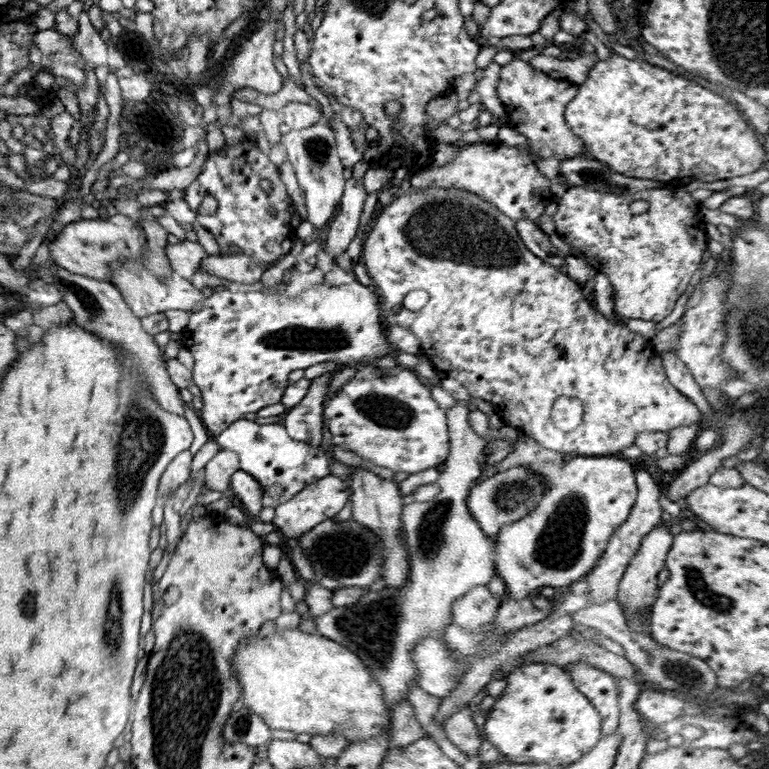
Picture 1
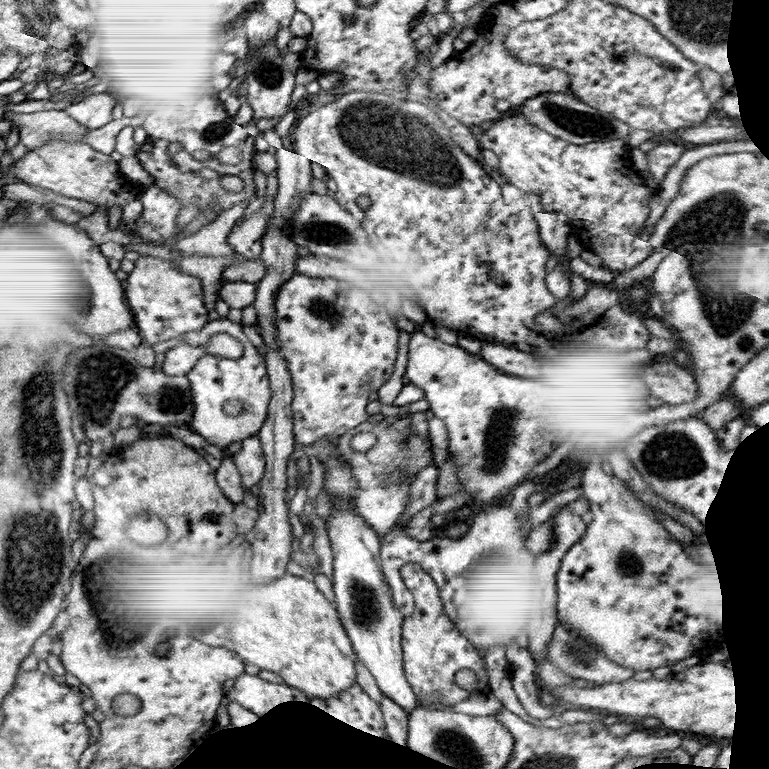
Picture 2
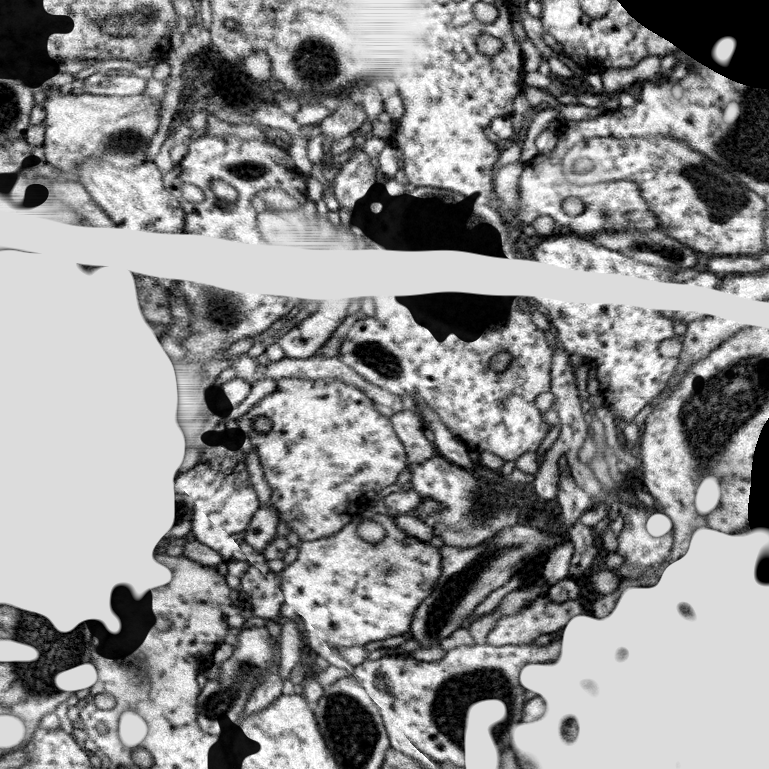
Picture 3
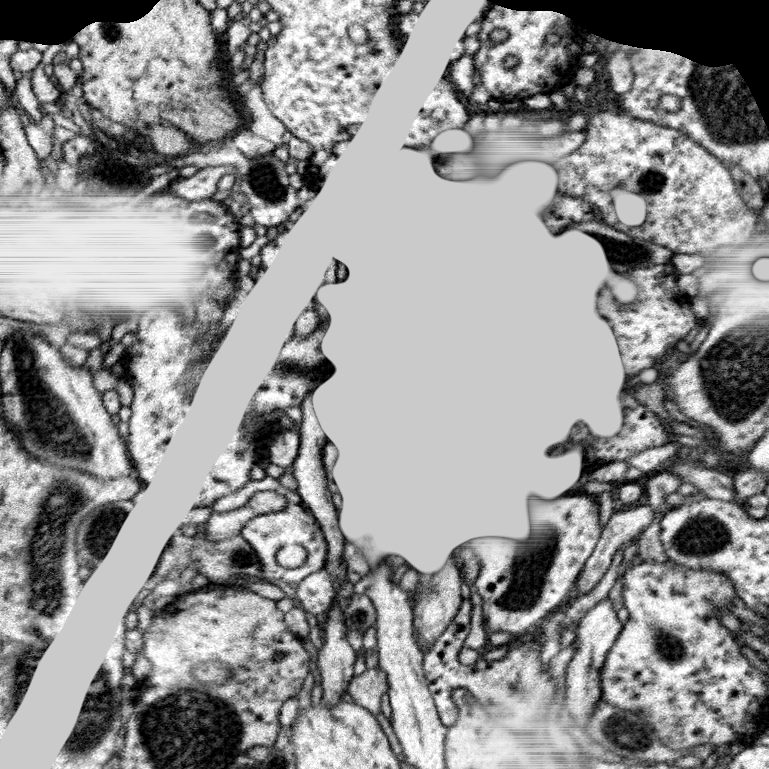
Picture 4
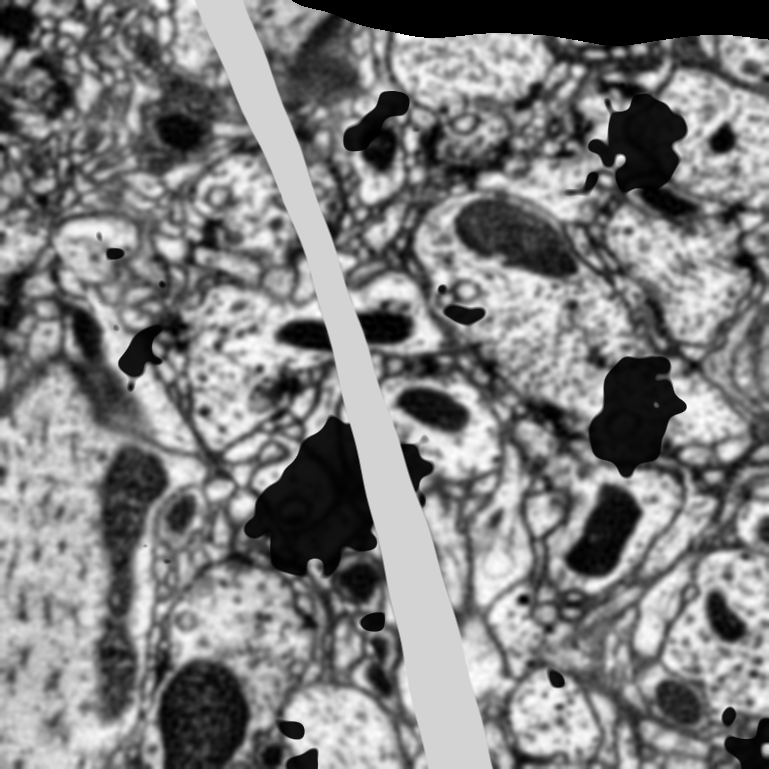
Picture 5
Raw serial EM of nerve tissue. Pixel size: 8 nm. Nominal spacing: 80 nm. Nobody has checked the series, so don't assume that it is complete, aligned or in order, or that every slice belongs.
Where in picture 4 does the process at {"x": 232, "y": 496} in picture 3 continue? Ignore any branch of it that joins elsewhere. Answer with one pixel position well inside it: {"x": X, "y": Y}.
{"x": 295, "y": 525}

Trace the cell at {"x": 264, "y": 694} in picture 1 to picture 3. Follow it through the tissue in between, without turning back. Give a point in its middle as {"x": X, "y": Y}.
{"x": 284, "y": 755}

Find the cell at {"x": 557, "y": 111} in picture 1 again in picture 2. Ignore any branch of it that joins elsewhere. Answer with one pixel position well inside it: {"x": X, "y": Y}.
{"x": 467, "y": 88}

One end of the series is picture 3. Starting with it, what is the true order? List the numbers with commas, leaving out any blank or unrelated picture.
3, 2, 4, 5, 1

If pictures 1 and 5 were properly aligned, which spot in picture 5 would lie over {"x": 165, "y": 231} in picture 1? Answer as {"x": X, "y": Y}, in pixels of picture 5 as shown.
{"x": 159, "y": 223}

